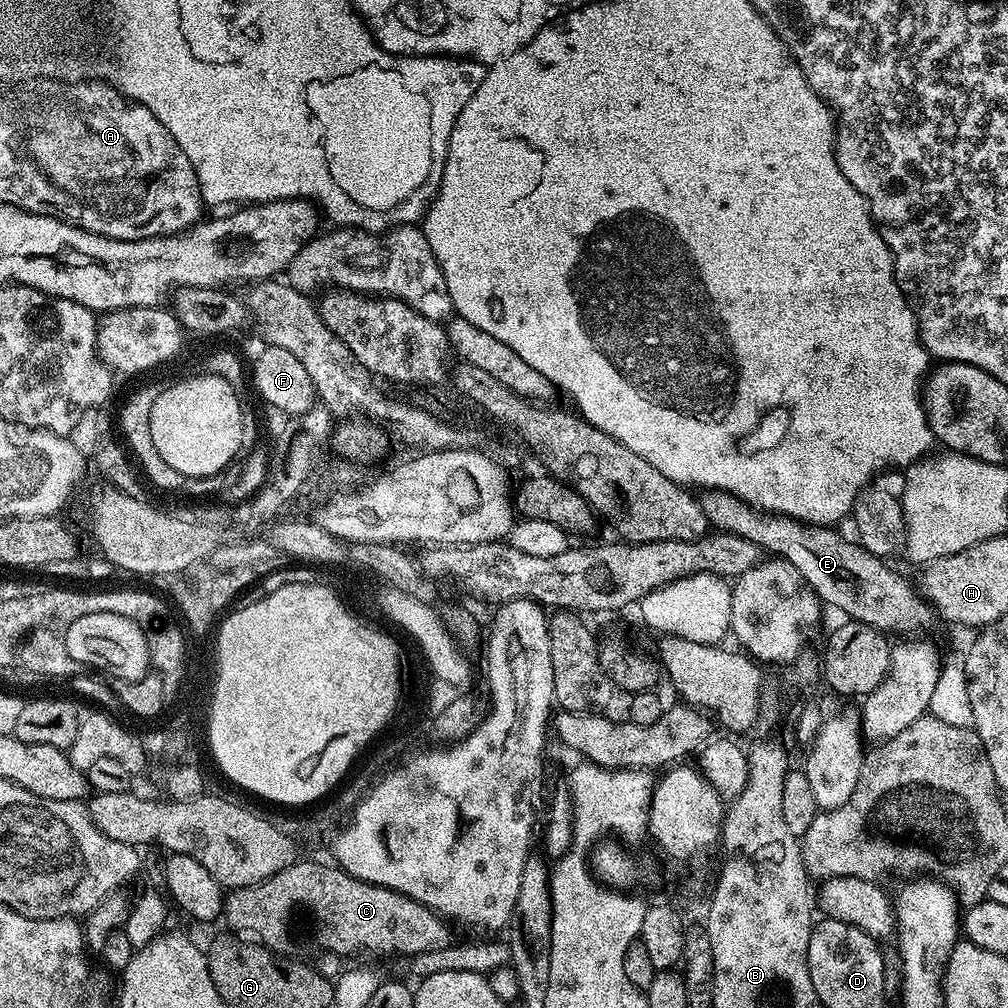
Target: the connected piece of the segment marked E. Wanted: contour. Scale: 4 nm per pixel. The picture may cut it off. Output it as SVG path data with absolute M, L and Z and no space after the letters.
M708 490L699 497L701 509L706 514L709 525L713 529L722 532L732 532L735 536L750 538L760 548L772 553L775 557L785 560L790 566L794 566L802 574L804 581L811 586L814 594L820 599L821 605L837 608L840 612L845 612L849 621L857 624L868 624L871 628L885 634L897 632L900 638L908 638L913 634L920 634L923 628L928 628L932 624L934 609L923 595L918 591L917 585L912 584L904 576L899 576L892 568L887 568L885 561L879 556L875 556L857 542L855 539L847 540L842 533L836 532L835 527L823 524L804 524L800 520L795 520L789 516L778 516L761 512L755 508L749 508L743 500L737 496L731 496L729 492L717 492Z

